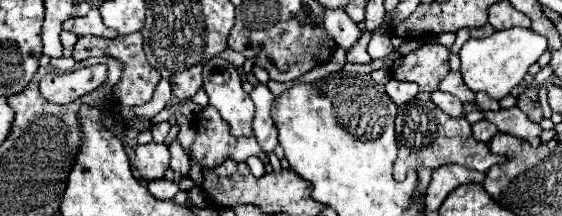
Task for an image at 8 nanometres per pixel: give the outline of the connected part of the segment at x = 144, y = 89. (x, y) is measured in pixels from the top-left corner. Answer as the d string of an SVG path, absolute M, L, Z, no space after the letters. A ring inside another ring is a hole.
M134 32L130 36L116 36L114 40L98 38L98 36L80 36L74 50L72 50L72 58L74 60L86 60L92 56L114 56L116 60L122 60L122 76L120 76L120 82L114 86L114 98L120 104L142 106L152 98L154 86L158 84L160 74L146 60L146 54L142 50L142 34L140 32Z

